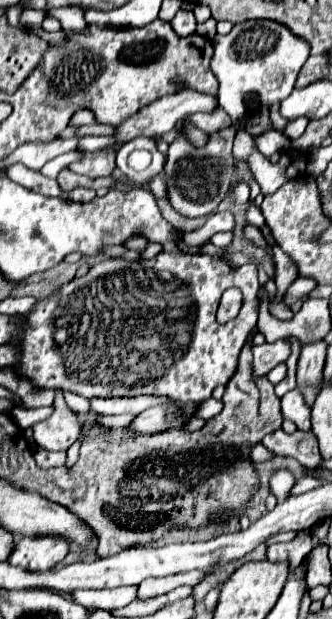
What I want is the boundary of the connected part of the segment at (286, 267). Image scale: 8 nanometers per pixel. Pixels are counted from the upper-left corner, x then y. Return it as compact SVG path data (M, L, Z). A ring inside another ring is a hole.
M275 245L272 251L274 262L276 262L275 284L277 293L274 300L277 302L282 299L282 294L286 292L286 288L298 278L298 268L296 268L296 264L292 262L292 258L290 258L286 252L282 252L282 248L278 248L278 246Z

